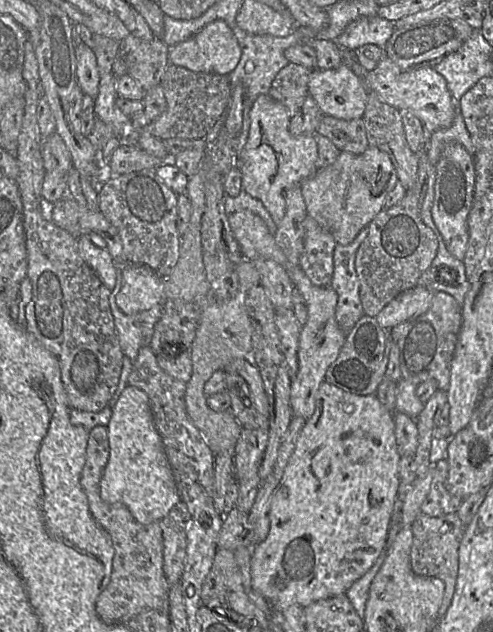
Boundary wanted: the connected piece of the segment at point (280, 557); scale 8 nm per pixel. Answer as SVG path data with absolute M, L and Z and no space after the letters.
M325 382L321 385L314 412L306 420L306 424L297 438L295 449L271 497L269 534L264 541L252 547L252 588L270 603L272 611L282 613L292 604L305 608L316 601L346 593L351 585L371 568L386 546L389 523L400 485L400 459L401 453L395 437L394 413L379 401L376 394L357 395Z

